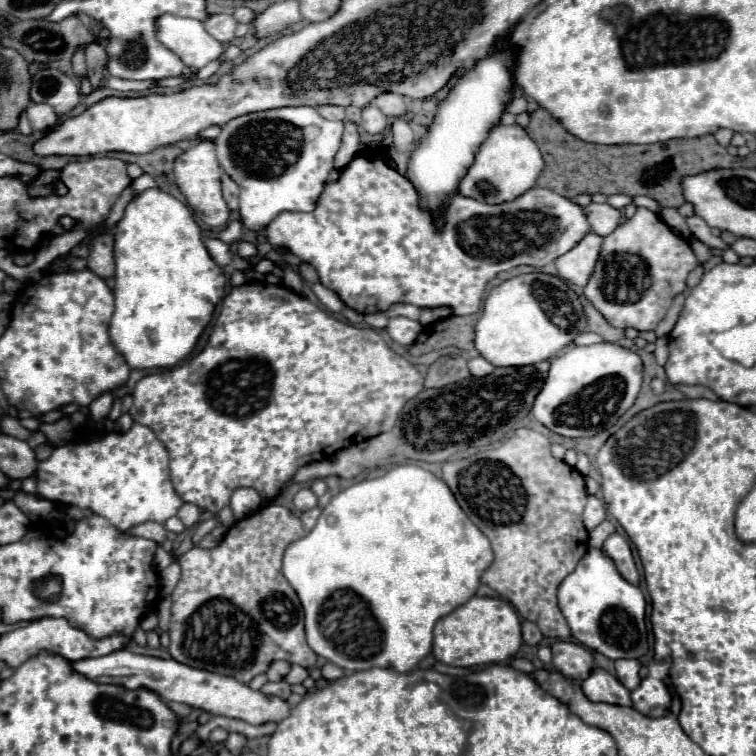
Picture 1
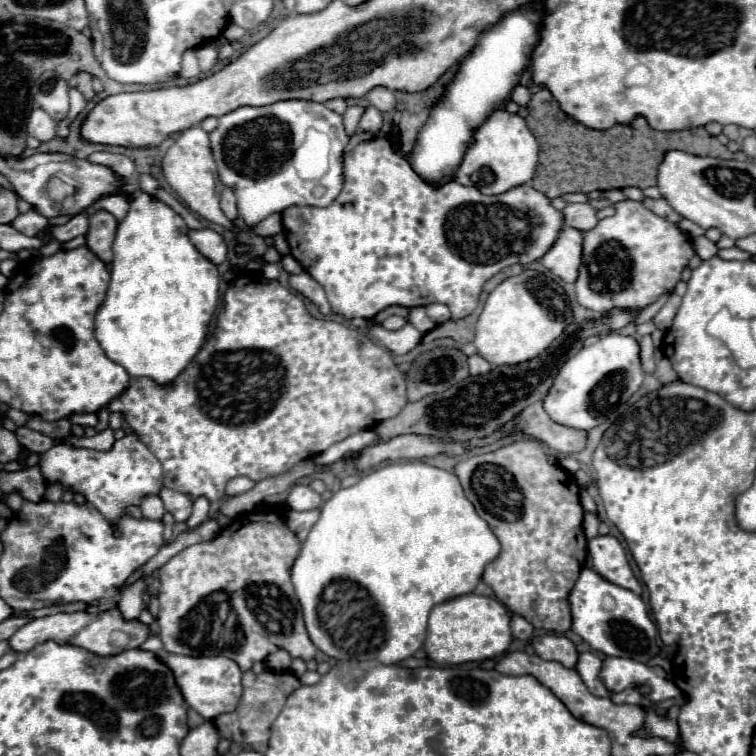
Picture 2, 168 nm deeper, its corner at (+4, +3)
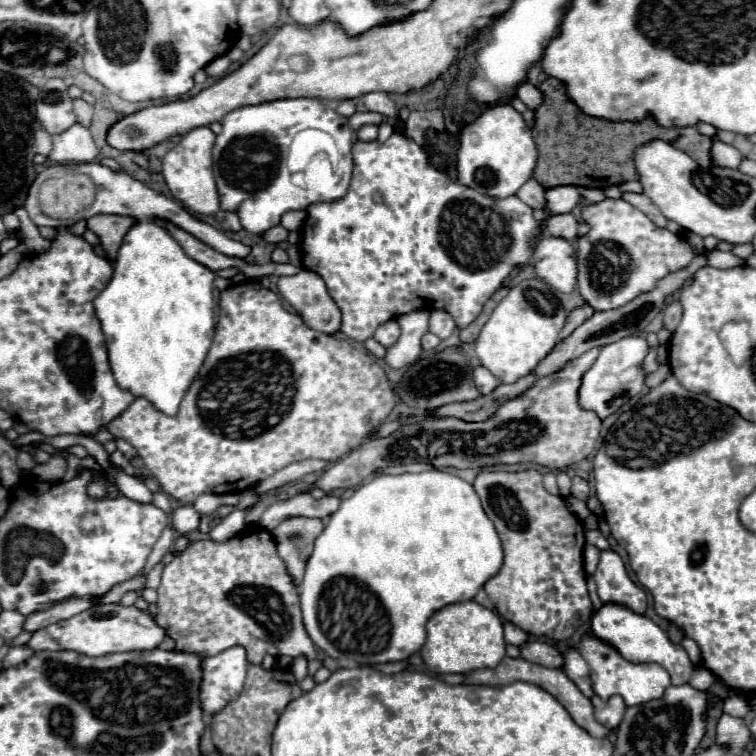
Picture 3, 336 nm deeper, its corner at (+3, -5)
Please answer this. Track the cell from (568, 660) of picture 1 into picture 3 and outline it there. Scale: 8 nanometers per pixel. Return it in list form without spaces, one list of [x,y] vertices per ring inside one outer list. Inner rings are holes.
[[[529,641],[521,647],[521,657],[531,661],[531,663],[537,663],[537,665],[543,665],[543,667],[563,667],[565,659],[563,659],[563,653],[557,651],[553,645],[545,643],[545,641]]]

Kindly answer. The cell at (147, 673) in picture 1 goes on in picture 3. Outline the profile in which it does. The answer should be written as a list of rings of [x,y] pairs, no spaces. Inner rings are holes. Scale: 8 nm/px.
[[[231,647],[201,661],[203,679],[199,687],[199,705],[203,715],[217,715],[241,695],[247,667],[249,663],[241,647]]]

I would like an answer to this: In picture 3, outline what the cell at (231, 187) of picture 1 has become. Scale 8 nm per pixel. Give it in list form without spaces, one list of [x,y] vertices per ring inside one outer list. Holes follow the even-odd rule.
[[[219,211],[219,213],[215,213],[215,219],[223,231],[239,231],[241,229],[241,223],[239,223],[239,217],[235,211]]]

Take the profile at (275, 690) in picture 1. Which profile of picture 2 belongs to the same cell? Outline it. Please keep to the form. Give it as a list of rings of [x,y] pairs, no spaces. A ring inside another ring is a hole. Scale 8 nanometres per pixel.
[[[246,671],[242,677],[242,687],[244,687],[244,693],[242,693],[242,699],[240,699],[236,711],[218,715],[212,723],[214,723],[220,739],[228,739],[234,743],[246,743],[254,751],[266,753],[268,739],[270,739],[270,727],[272,727],[274,719],[278,717],[280,709],[284,707],[288,695],[300,687],[300,681],[294,675],[290,675],[288,671],[286,673],[262,671],[258,675],[252,671]]]

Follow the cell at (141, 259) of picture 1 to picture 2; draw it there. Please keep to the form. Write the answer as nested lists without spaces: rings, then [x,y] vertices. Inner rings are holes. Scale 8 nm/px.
[[[140,193],[130,203],[128,215],[118,225],[118,233],[116,233],[112,249],[114,249],[114,261],[112,261],[112,267],[110,267],[112,277],[110,277],[110,285],[108,285],[106,297],[104,297],[104,301],[102,301],[102,305],[98,307],[98,313],[96,313],[96,339],[102,345],[102,349],[106,351],[108,359],[118,363],[118,365],[122,365],[132,377],[148,377],[148,379],[154,379],[154,383],[158,383],[158,385],[170,385],[186,369],[190,359],[204,345],[204,339],[206,339],[206,333],[208,333],[208,323],[210,323],[210,319],[214,315],[214,309],[218,305],[218,281],[220,281],[218,267],[214,263],[210,263],[204,255],[200,255],[196,251],[196,247],[190,243],[188,227],[186,227],[184,219],[176,211],[172,211],[166,203],[162,203],[160,199],[150,197],[148,193]]]

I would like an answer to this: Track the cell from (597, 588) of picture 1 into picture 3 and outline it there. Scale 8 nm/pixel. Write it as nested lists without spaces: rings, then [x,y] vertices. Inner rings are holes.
[[[603,603],[601,609],[597,609],[591,617],[591,635],[595,639],[603,641],[605,645],[613,647],[629,663],[659,663],[671,675],[673,685],[687,683],[693,675],[695,667],[693,667],[691,659],[687,657],[685,649],[681,645],[673,645],[669,641],[669,637],[665,635],[665,631],[661,627],[657,627],[649,617],[635,613],[625,605]]]

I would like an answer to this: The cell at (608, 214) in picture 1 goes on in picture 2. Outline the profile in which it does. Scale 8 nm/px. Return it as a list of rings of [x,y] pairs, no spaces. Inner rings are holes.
[[[570,203],[562,209],[562,215],[564,215],[564,225],[574,227],[578,231],[588,231],[598,223],[596,209],[590,207],[588,203]]]

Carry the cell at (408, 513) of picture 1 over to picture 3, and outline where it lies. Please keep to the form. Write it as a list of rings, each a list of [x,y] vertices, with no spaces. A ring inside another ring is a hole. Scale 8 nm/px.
[[[423,471],[423,473],[403,473],[403,475],[375,475],[371,481],[363,483],[355,489],[355,493],[347,499],[341,499],[339,509],[329,517],[329,523],[325,525],[323,533],[315,539],[315,549],[307,561],[305,577],[299,585],[301,595],[301,611],[303,611],[303,623],[311,637],[311,641],[325,651],[333,659],[349,659],[357,665],[377,665],[377,663],[391,663],[391,661],[405,661],[413,653],[417,653],[425,643],[425,623],[427,619],[439,611],[441,607],[449,603],[469,601],[475,597],[475,593],[485,585],[485,581],[499,571],[503,565],[503,549],[499,535],[493,527],[493,523],[487,519],[479,497],[473,491],[473,485],[451,475],[445,471]]]

